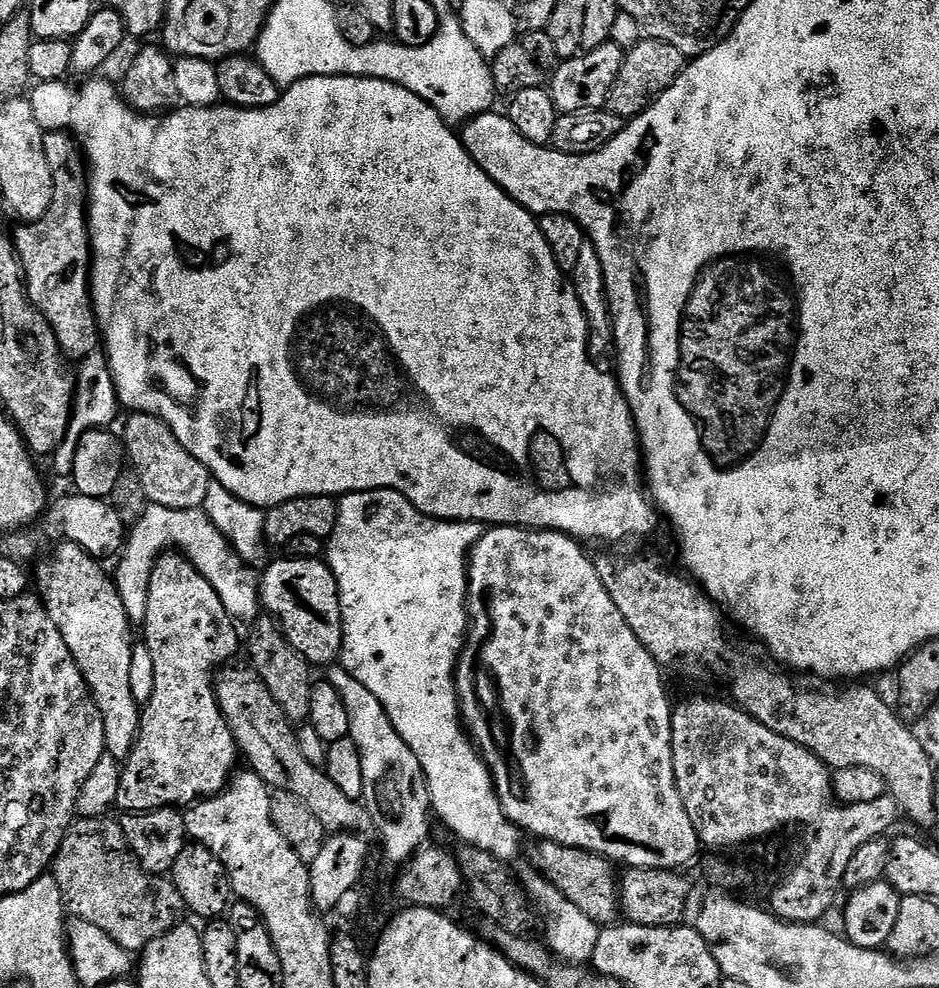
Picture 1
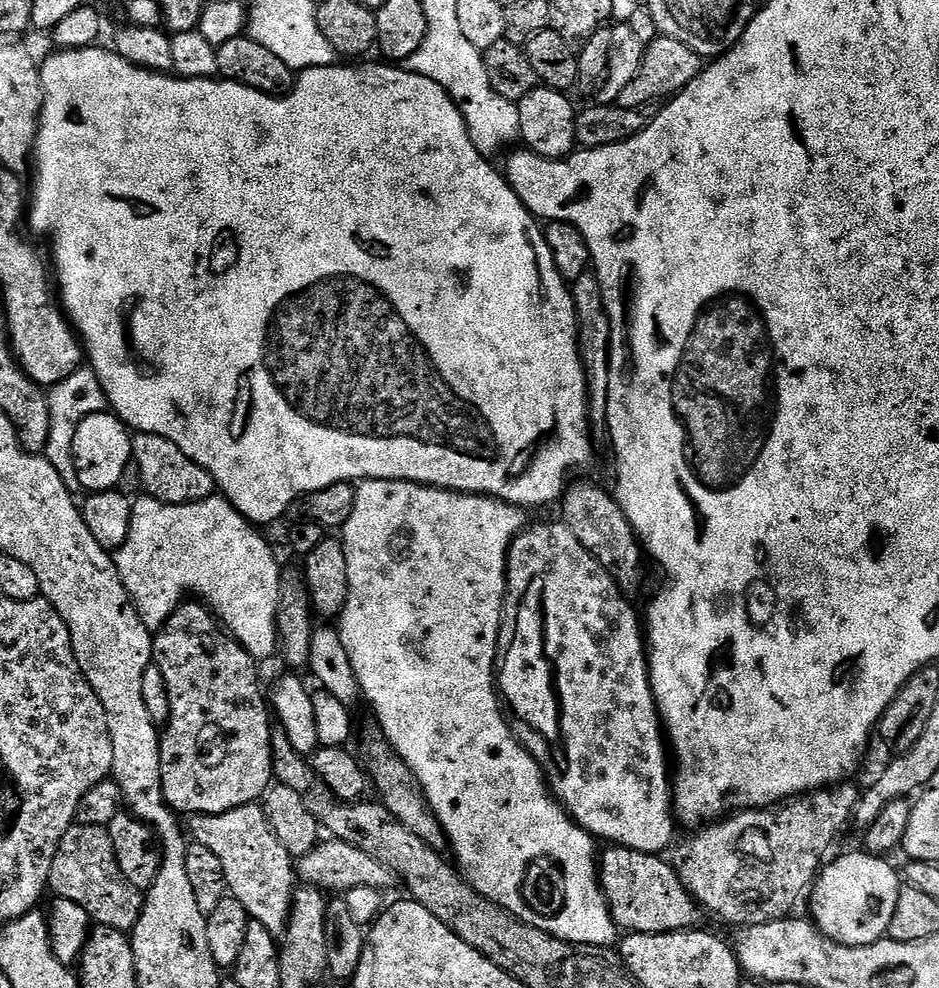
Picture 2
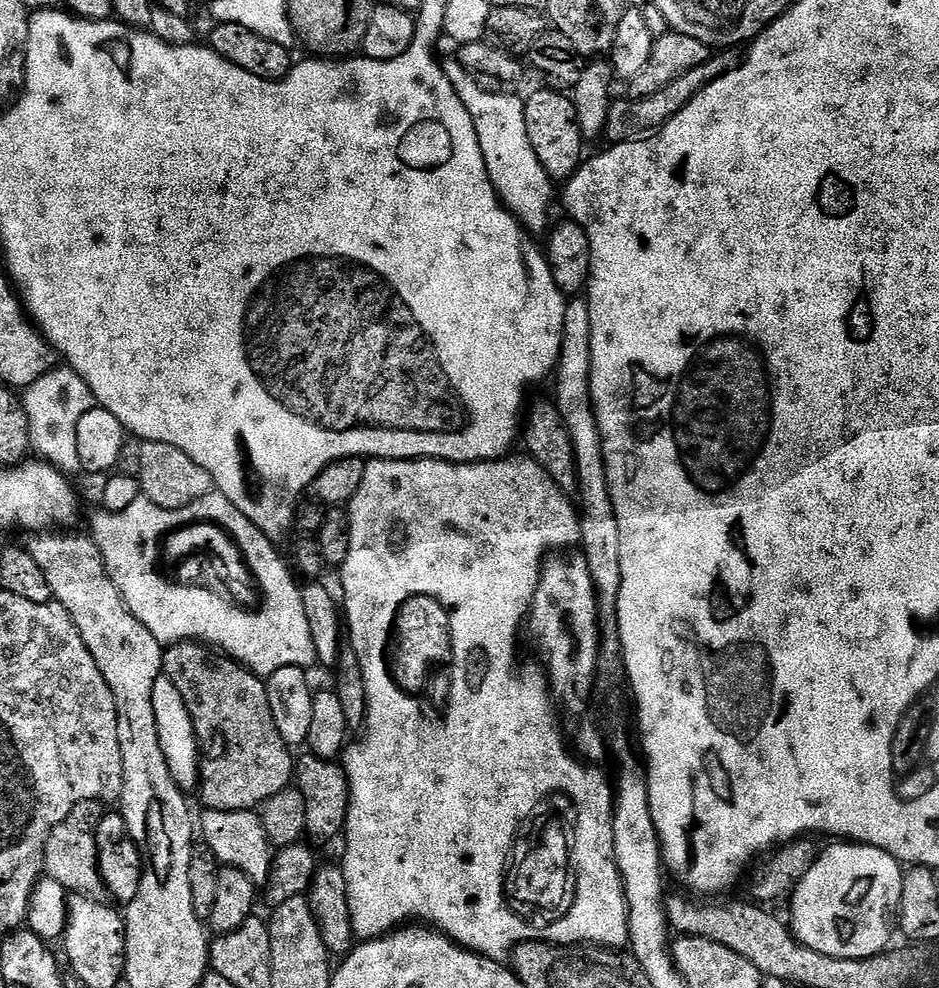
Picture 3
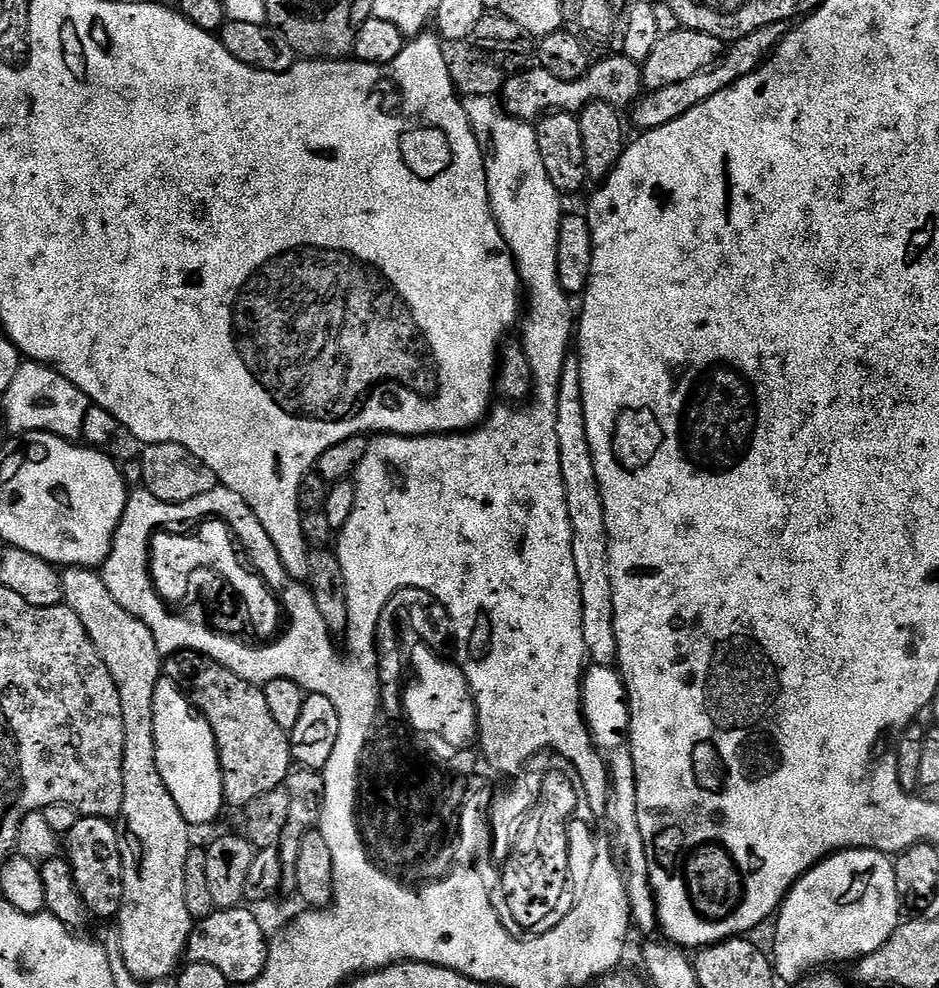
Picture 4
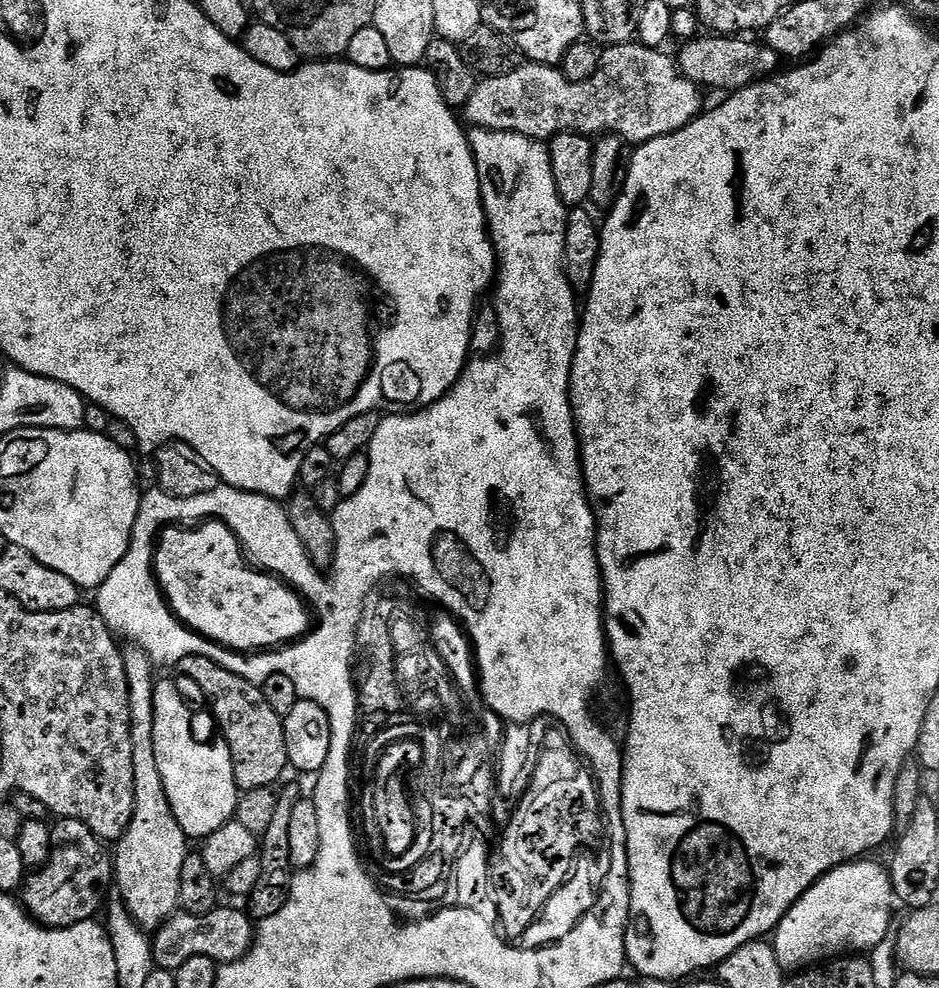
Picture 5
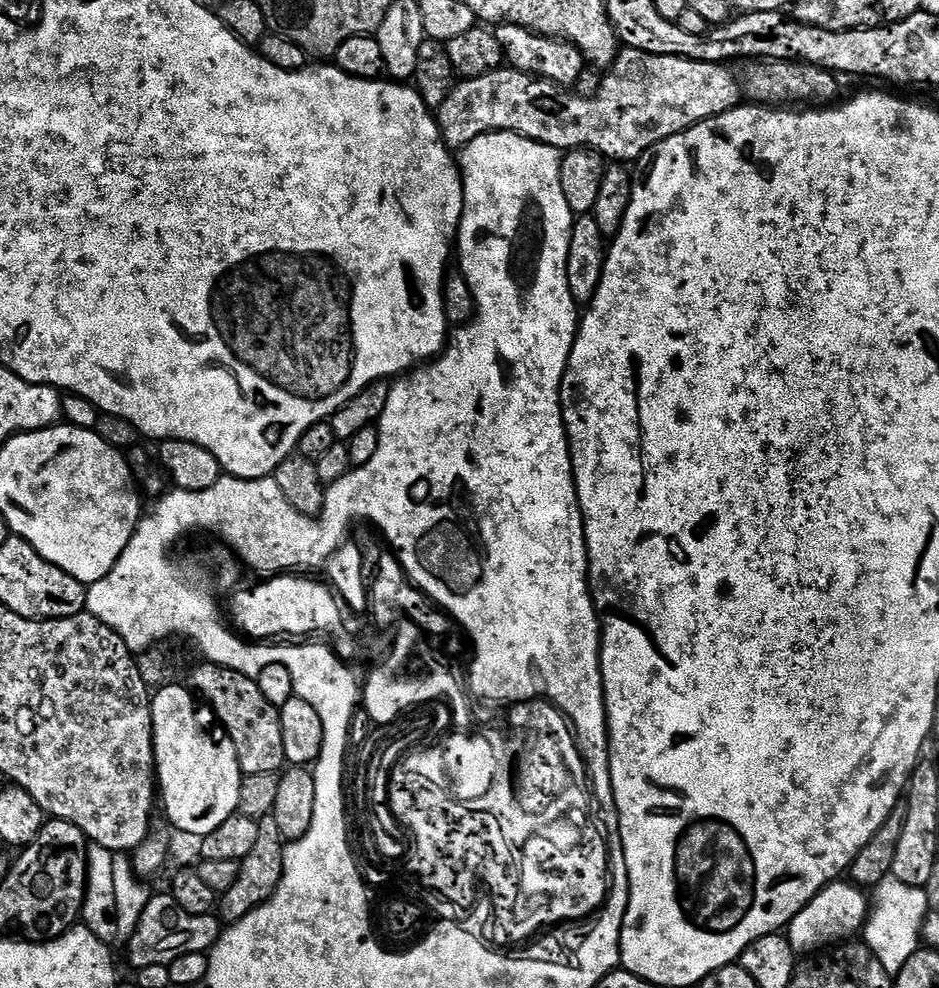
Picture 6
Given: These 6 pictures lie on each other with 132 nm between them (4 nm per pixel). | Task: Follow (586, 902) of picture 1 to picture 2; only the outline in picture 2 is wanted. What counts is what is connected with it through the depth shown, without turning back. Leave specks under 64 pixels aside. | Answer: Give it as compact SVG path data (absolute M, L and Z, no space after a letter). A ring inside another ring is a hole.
M619 846L605 849L598 856L598 875L604 901L617 929L628 934L666 934L687 932L699 925L696 923L702 917L702 909L696 897L689 894L676 869L663 855Z

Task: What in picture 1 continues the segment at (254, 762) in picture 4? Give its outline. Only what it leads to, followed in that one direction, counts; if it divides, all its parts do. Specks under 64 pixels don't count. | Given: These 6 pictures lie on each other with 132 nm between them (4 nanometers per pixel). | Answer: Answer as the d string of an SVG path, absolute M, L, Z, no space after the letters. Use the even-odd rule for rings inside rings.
M169 550L156 561L156 566L152 571L152 578L148 583L148 605L146 606L146 618L142 625L142 631L144 631L142 643L150 650L150 659L154 662L154 694L150 698L150 702L143 705L140 713L140 733L136 735L136 742L132 747L132 752L128 756L128 759L123 761L122 764L118 798L116 799L116 808L119 811L122 810L121 813L139 814L142 812L157 812L160 808L184 810L207 797L219 796L233 779L234 773L237 771L236 756L238 760L238 747L236 738L230 730L230 726L226 722L226 718L216 701L214 681L218 675L218 670L231 665L235 661L232 659L239 652L241 655L242 632L240 636L240 632L236 628L239 628L237 621L233 620L232 615L226 610L226 606L222 606L222 598L218 598L218 590L214 590L214 586L210 586L210 582L206 582L206 578L202 578L200 571L186 557L181 556L175 550Z

